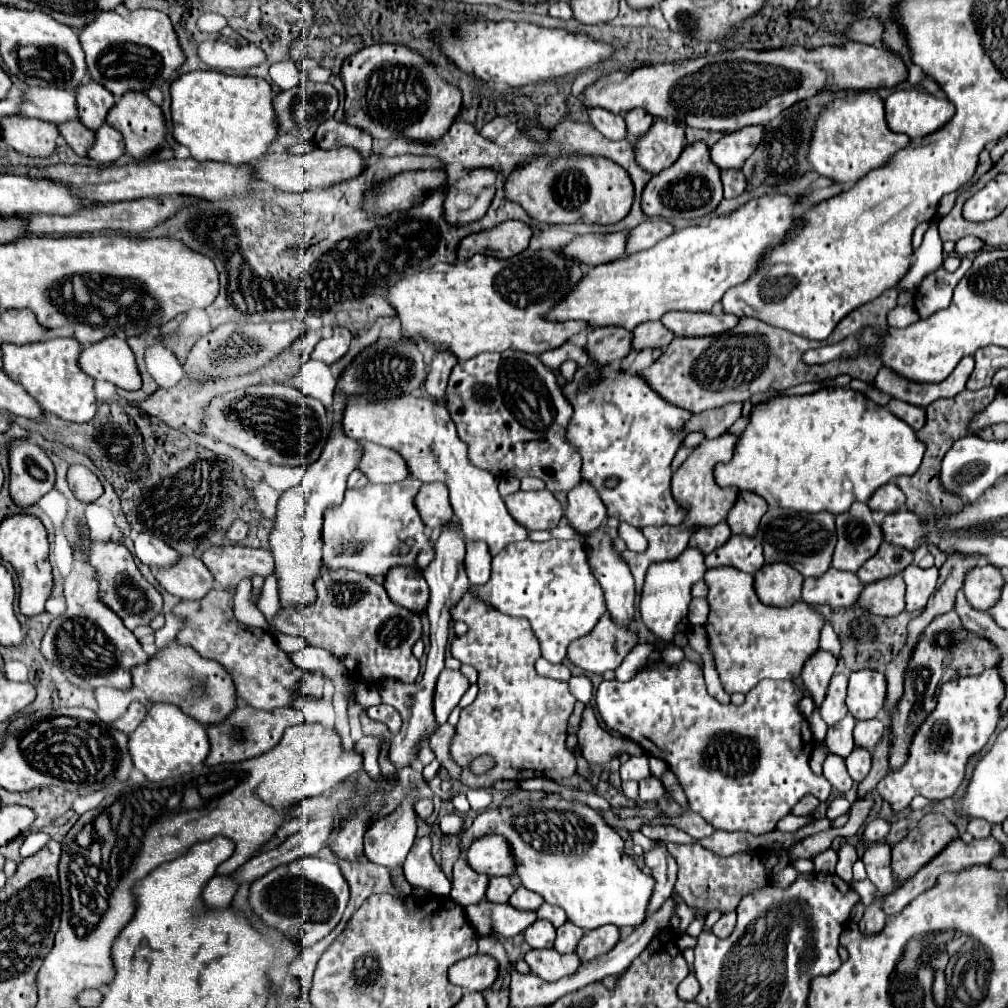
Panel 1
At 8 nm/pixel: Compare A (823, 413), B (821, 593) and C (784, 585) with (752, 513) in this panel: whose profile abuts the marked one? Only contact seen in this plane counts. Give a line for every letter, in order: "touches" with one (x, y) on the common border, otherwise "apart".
A: touches (758, 495)
B: apart
C: apart

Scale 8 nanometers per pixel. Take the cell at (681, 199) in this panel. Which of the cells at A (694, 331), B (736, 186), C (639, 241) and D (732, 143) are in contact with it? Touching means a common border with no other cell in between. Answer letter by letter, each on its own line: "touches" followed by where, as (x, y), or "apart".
A: apart
B: touches (721, 184)
C: touches (661, 217)
D: touches (713, 161)

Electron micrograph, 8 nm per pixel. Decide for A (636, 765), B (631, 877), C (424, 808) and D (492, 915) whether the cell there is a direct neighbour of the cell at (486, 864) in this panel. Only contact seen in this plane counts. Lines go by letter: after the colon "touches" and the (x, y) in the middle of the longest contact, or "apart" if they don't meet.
A: apart
B: touches (506, 841)
C: apart
D: apart

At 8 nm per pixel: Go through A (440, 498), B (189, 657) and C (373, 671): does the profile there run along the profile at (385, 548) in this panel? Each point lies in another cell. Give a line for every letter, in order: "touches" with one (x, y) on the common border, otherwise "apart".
A: touches (418, 510)
B: apart
C: touches (348, 569)

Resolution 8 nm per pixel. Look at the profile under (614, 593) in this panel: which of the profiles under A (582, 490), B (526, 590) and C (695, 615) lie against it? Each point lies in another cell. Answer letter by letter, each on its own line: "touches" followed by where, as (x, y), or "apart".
A: touches (594, 530)
B: touches (594, 576)
C: apart

